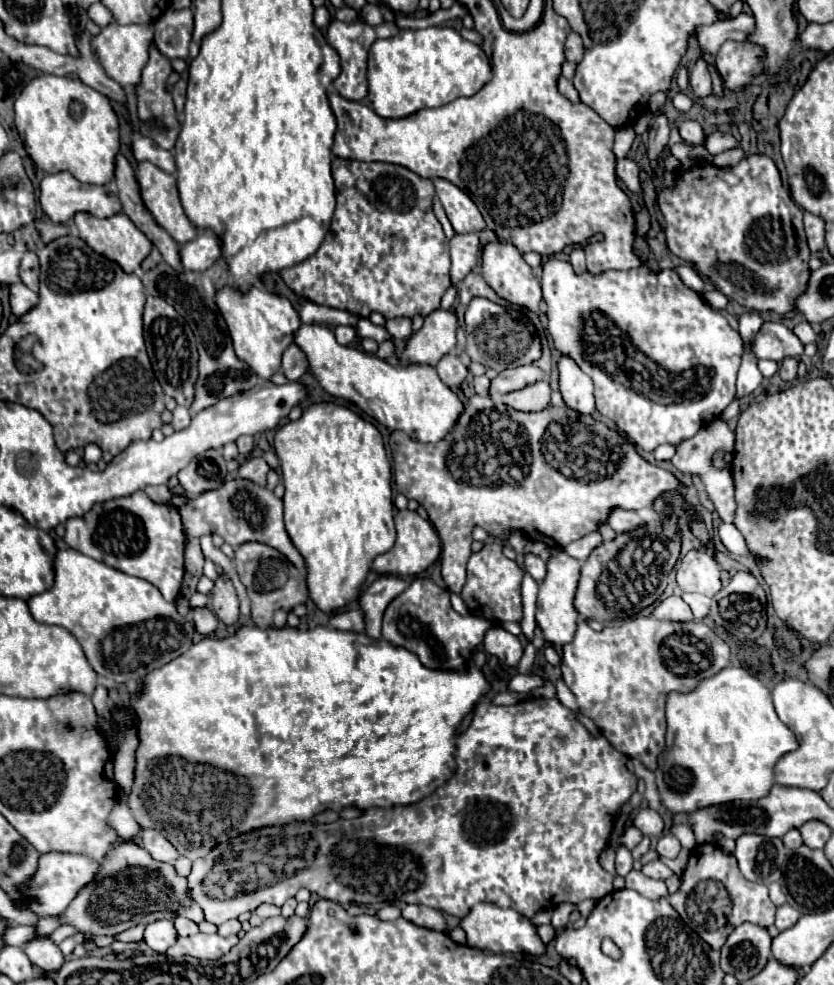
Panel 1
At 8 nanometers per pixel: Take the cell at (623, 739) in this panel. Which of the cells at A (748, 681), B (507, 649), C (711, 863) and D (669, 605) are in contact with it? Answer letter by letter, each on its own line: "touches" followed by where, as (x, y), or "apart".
A: touches (681, 692)
B: apart
C: apart
D: touches (670, 620)

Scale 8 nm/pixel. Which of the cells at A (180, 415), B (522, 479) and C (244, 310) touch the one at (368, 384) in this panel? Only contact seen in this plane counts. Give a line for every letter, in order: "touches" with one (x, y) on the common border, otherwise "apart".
A: apart
B: touches (431, 442)
C: touches (296, 333)

